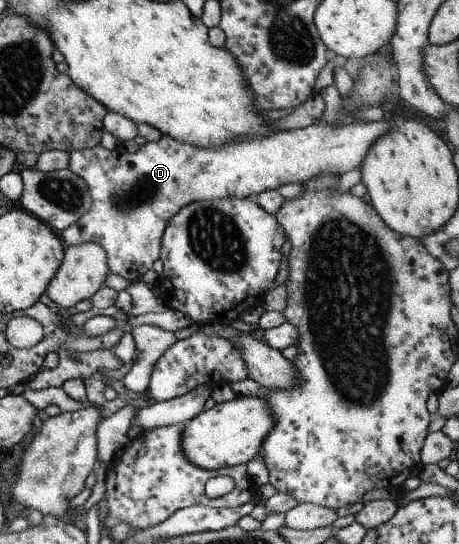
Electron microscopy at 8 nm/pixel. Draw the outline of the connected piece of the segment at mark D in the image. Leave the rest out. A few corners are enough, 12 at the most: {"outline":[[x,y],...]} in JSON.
{"outline":[[389,121],[69,153],[61,231],[138,282],[171,217],[361,165]]}

